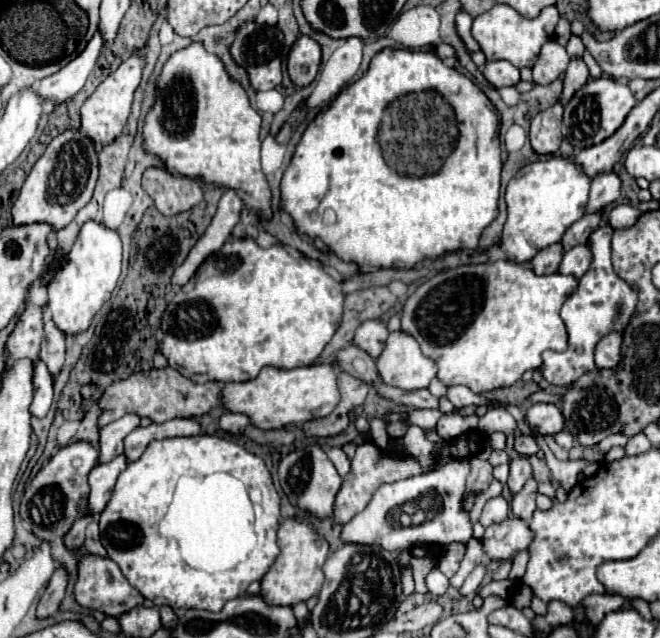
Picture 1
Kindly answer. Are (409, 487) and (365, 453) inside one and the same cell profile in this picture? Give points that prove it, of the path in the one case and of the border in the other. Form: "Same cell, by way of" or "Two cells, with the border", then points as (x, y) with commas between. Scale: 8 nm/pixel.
Two cells, with the border (342, 525), (350, 522), (356, 514), (359, 514), (366, 508), (376, 490), (382, 484), (403, 480), (418, 474), (425, 474), (433, 469)

